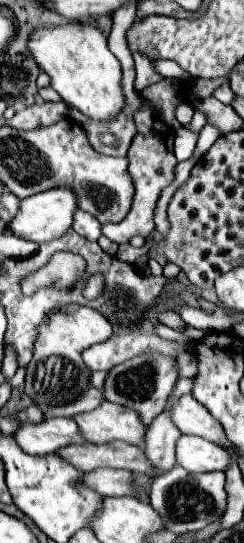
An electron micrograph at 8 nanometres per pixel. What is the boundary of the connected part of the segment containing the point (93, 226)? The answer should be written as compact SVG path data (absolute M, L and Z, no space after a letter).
M77 210L73 214L73 230L89 240L97 240L101 236L101 224L83 210Z

